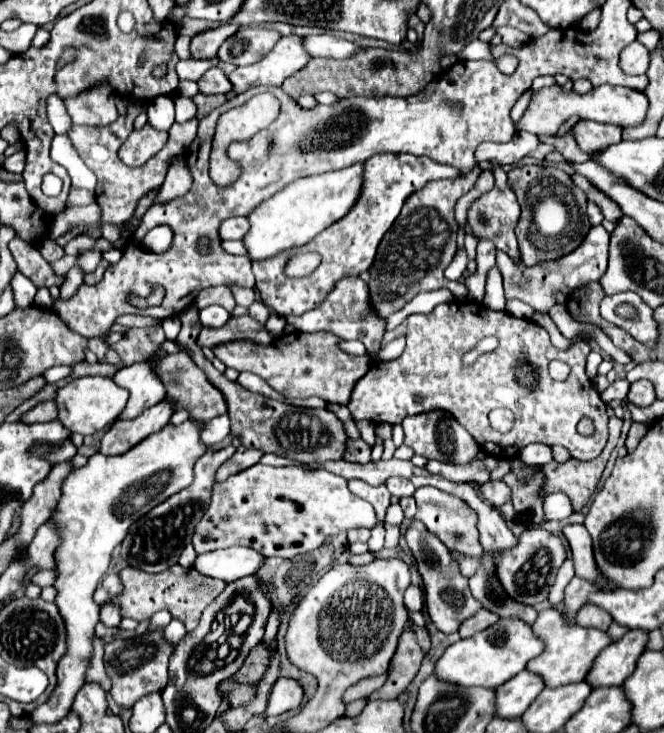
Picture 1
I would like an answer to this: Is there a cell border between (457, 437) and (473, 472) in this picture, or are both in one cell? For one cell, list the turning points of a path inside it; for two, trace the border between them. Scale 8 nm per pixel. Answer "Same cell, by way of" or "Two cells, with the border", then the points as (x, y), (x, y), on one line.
Two cells, with the border (429, 460), (438, 460), (454, 465), (469, 465), (472, 461), (476, 460), (476, 457), (479, 457), (481, 452)

